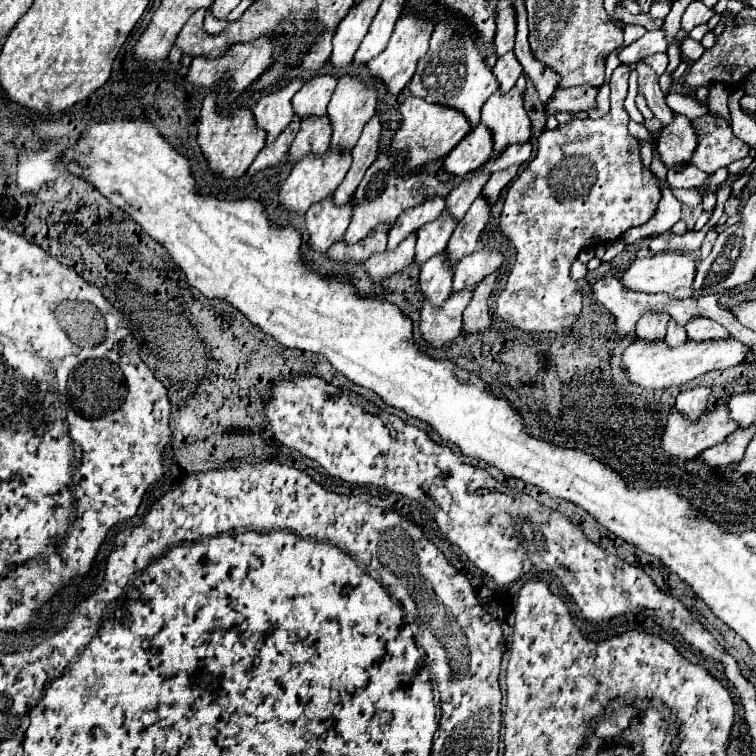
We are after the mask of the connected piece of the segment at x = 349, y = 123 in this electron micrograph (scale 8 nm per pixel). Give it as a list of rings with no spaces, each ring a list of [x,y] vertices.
[[[343,75],[339,79],[337,89],[335,89],[335,93],[333,93],[331,101],[329,101],[329,119],[331,119],[331,129],[333,129],[329,147],[333,151],[349,153],[355,147],[355,143],[357,143],[357,139],[359,139],[359,135],[361,135],[361,131],[365,127],[365,123],[375,115],[375,103],[377,103],[377,89],[375,89],[375,85],[361,83],[355,77],[351,77],[351,75]]]

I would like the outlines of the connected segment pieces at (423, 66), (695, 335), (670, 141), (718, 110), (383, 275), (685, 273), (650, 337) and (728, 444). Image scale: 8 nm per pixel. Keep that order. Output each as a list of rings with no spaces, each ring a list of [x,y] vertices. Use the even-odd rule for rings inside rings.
[[[449,19],[447,23],[439,23],[435,27],[429,51],[419,61],[413,81],[409,83],[413,97],[423,97],[427,103],[445,105],[463,113],[471,129],[481,123],[481,107],[497,89],[497,79],[493,77],[491,69],[485,67],[485,59],[475,45],[475,37],[469,31],[463,31],[457,19]]]
[[[691,319],[685,325],[685,329],[691,341],[729,341],[731,339],[727,329],[711,319]]]
[[[677,115],[669,129],[661,129],[661,137],[663,139],[657,141],[657,155],[665,167],[691,165],[697,147],[697,133],[687,117]]]
[[[723,83],[711,85],[709,99],[707,99],[711,117],[723,117],[725,121],[731,119],[731,113],[729,113],[729,107],[727,107],[727,97],[729,97],[729,89]]]
[[[415,235],[407,237],[393,253],[383,251],[369,257],[369,261],[365,261],[365,271],[373,283],[381,283],[393,277],[395,273],[403,271],[413,261],[413,255],[415,255]]]
[[[669,253],[635,259],[633,265],[621,275],[621,283],[629,291],[667,293],[673,299],[687,299],[693,293],[693,277],[693,255]]]
[[[645,313],[635,331],[635,339],[643,343],[659,343],[665,339],[665,327],[667,327],[669,317],[661,313]]]
[[[737,429],[721,445],[701,453],[699,459],[717,471],[723,471],[725,467],[741,461],[741,457],[743,457],[749,441],[753,439],[753,435],[755,435],[755,429]]]

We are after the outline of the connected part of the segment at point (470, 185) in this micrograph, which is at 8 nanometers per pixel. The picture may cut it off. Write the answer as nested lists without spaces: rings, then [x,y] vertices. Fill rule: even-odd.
[[[471,177],[469,181],[463,181],[457,189],[453,189],[453,193],[449,193],[447,211],[451,213],[451,217],[455,221],[461,221],[461,217],[467,213],[469,205],[479,197],[487,179],[489,177]]]

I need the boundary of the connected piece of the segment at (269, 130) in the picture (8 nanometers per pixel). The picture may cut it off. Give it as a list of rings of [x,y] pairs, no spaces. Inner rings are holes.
[[[291,81],[283,89],[275,93],[263,93],[257,105],[253,107],[255,123],[259,129],[265,129],[267,143],[273,143],[279,133],[291,123],[293,109],[291,109],[291,97],[301,89],[301,81]]]

